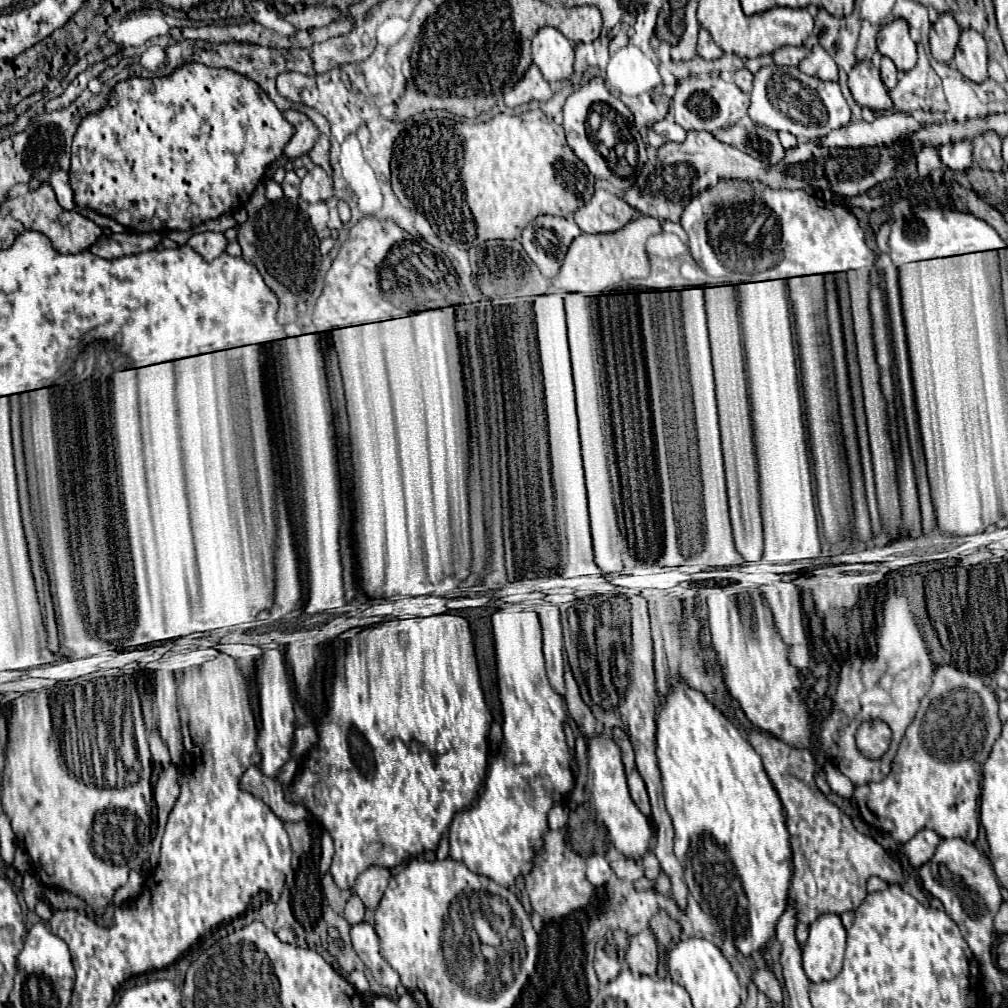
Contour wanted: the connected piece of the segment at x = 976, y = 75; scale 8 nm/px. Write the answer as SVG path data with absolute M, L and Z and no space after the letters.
M975 29L961 31L955 51L955 65L967 79L975 83L981 83L987 77L987 45Z

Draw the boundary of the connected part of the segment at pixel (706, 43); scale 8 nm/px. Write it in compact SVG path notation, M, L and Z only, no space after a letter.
M699 29L699 43L697 43L697 53L705 59L717 59L723 55L723 51L715 45L711 33L707 33L707 29Z

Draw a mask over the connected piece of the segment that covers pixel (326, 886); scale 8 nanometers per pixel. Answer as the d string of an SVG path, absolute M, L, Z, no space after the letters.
M325 873L325 877L323 877L323 893L325 893L329 905L331 905L331 907L337 907L337 911L339 911L341 907L345 907L345 903L355 895L353 889L339 889L339 887L335 885L331 873Z

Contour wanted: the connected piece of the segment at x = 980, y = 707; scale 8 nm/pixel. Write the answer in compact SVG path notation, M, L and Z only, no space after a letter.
M954 665L937 667L933 673L933 687L921 699L919 711L913 723L907 727L887 779L855 789L853 797L865 823L889 833L897 843L905 843L925 827L933 829L943 839L961 837L973 843L978 837L980 826L977 799L981 795L983 763L1002 731L998 709L995 693L988 689L979 675L971 675Z

